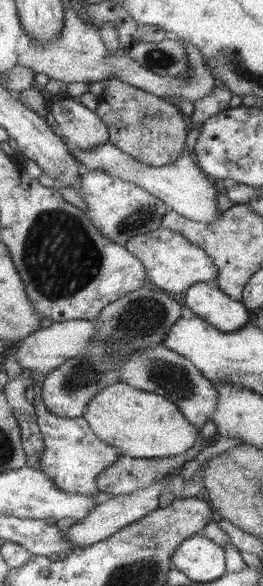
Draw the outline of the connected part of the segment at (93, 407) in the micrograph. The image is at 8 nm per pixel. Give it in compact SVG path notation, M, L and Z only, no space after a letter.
M120 382L98 390L98 394L94 398L90 398L90 402L85 407L85 412L82 413L81 418L86 420L90 430L102 442L113 446L123 456L139 459L171 457L180 454L193 445L199 433L186 421L185 416L170 400L156 394L134 389Z

